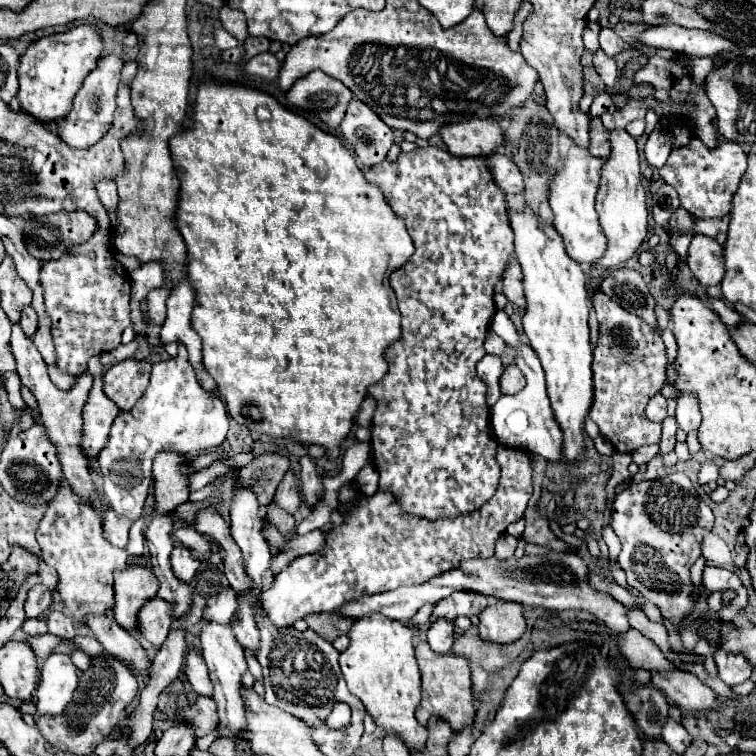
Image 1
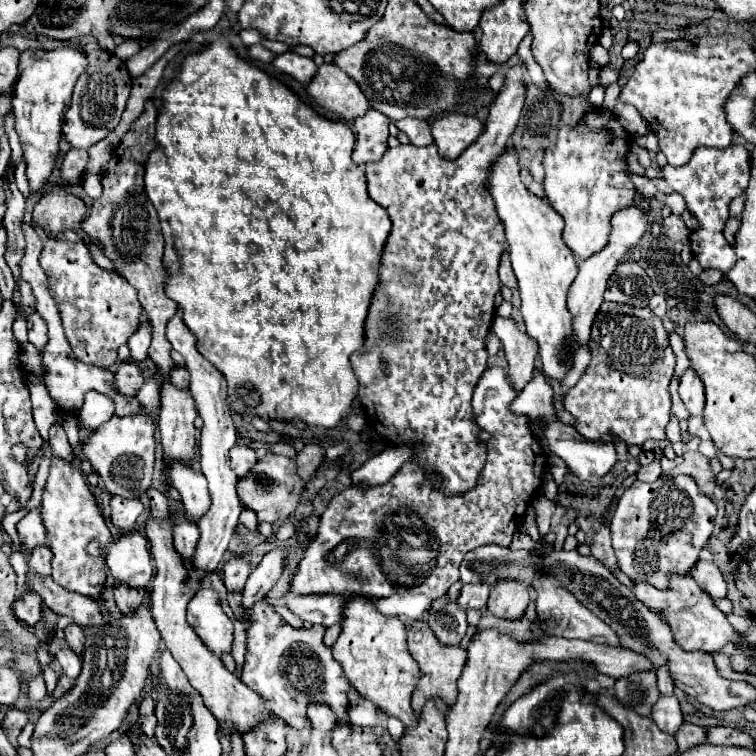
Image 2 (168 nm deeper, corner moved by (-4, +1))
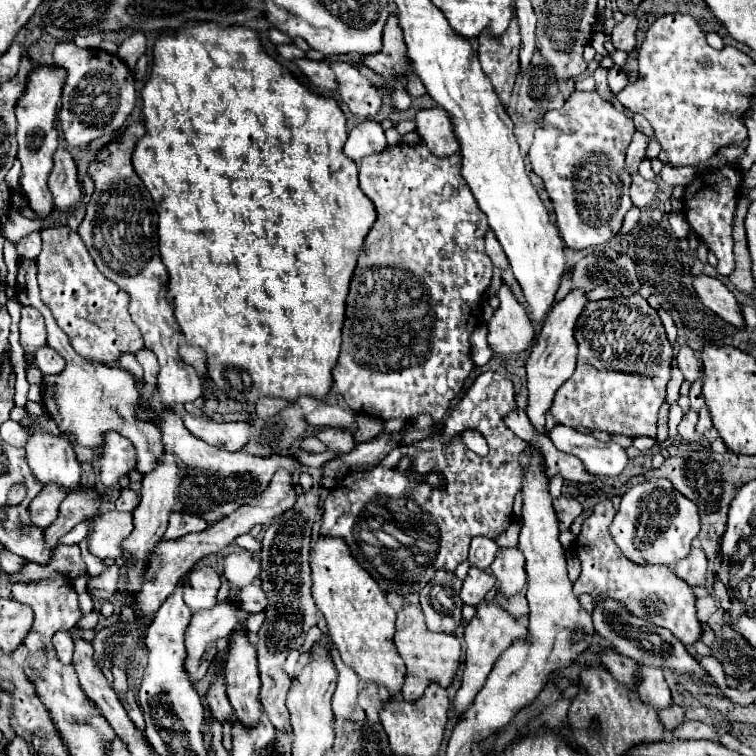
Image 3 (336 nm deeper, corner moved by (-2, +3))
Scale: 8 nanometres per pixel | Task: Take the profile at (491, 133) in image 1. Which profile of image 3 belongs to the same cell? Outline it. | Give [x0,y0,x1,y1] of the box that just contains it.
[416,107,458,157]

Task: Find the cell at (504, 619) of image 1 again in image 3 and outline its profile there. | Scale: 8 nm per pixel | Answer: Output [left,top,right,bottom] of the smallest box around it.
[490,547,526,597]

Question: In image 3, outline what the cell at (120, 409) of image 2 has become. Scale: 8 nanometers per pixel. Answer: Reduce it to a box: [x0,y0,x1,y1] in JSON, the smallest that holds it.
[16,259,162,473]

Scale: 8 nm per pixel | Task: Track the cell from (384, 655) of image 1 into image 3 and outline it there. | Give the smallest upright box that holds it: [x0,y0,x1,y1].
[310,535,406,697]

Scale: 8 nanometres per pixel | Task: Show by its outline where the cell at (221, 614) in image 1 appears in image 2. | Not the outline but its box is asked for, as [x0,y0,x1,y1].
[224,559,250,593]

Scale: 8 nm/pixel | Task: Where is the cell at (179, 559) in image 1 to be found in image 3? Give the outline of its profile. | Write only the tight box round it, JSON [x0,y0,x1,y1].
[164,511,208,539]

